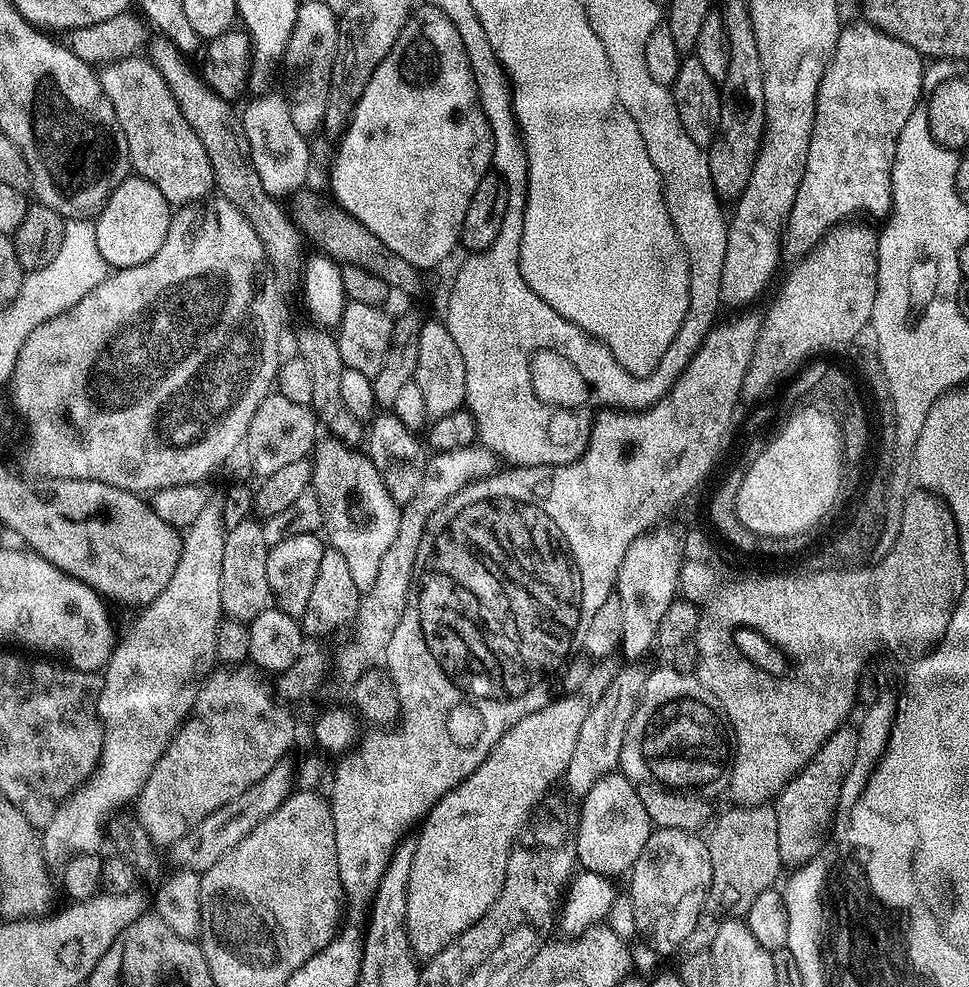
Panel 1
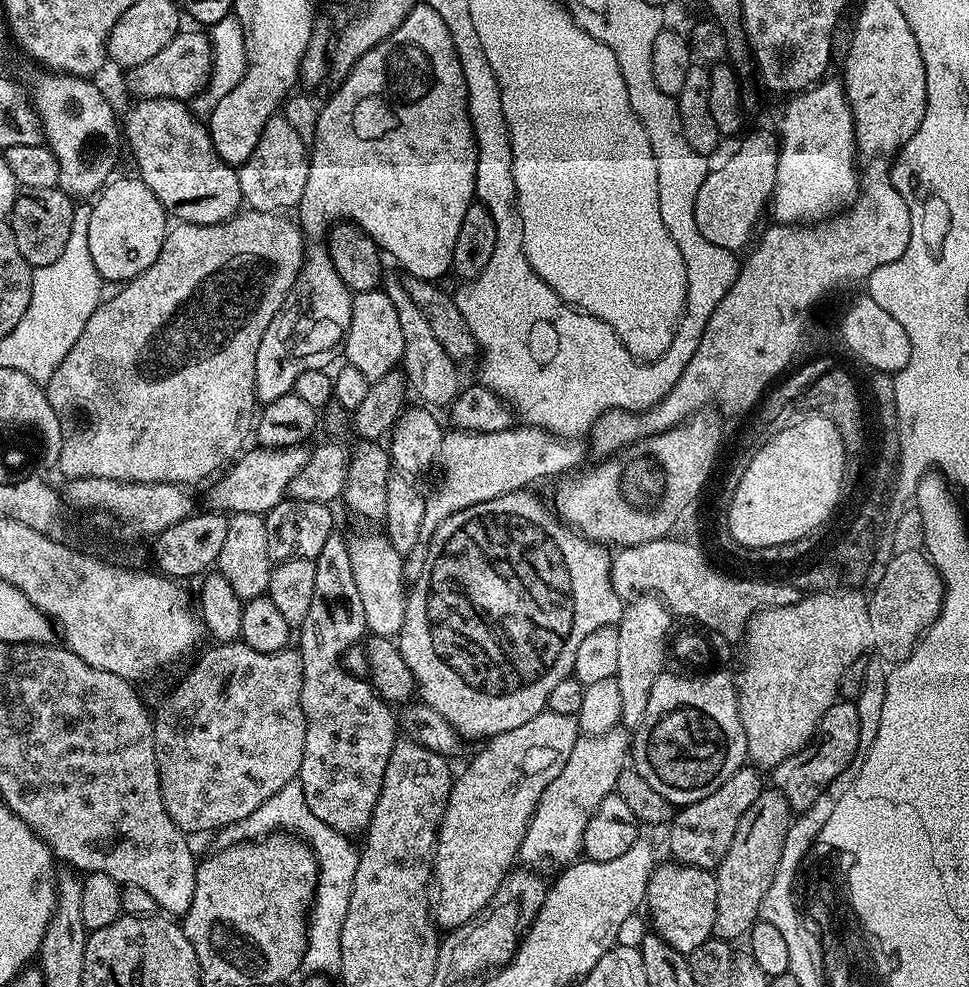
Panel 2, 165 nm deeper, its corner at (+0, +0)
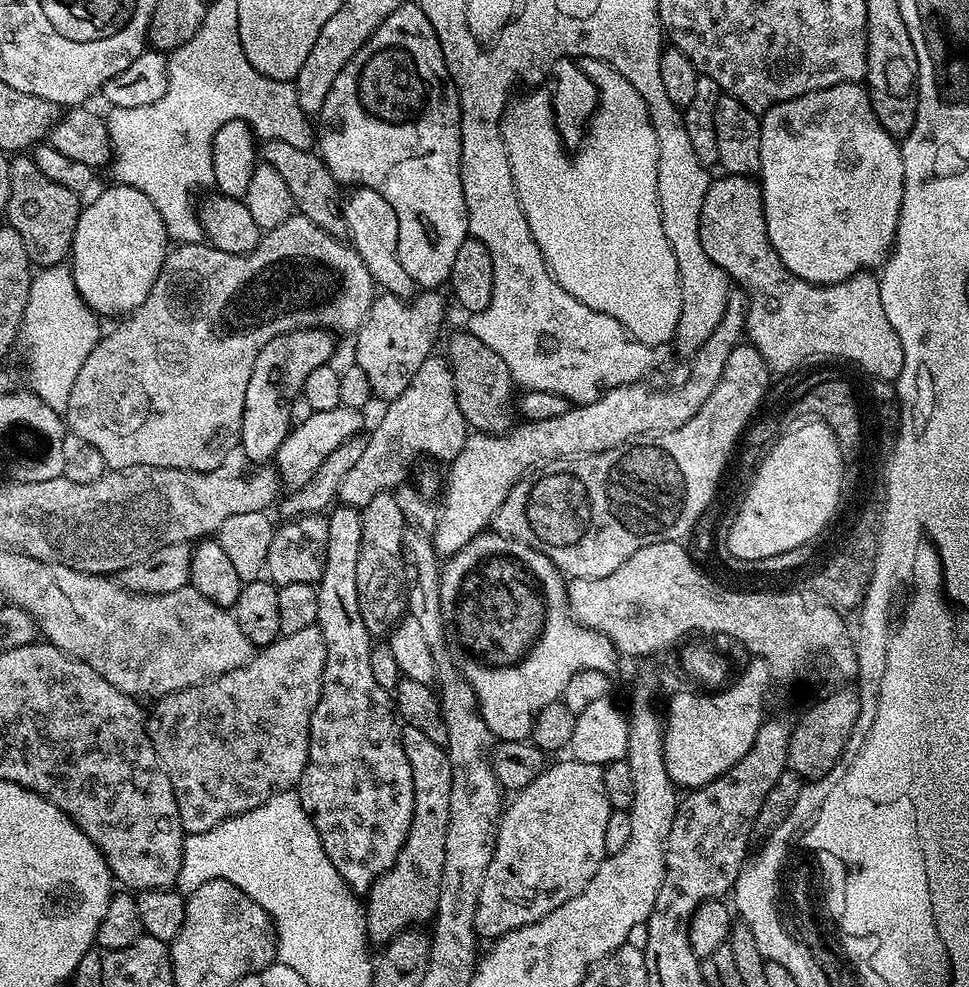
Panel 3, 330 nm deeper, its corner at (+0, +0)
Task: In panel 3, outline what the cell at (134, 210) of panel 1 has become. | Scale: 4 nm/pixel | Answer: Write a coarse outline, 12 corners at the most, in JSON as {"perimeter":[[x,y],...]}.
{"perimeter":[[141,190],[83,205],[70,253],[78,294],[123,318],[170,251]]}

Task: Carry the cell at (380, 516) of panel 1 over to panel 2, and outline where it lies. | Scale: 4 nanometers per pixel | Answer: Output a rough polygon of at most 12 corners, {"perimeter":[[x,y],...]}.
{"perimeter":[[387,535],[348,540],[373,637],[406,618],[402,554]]}

